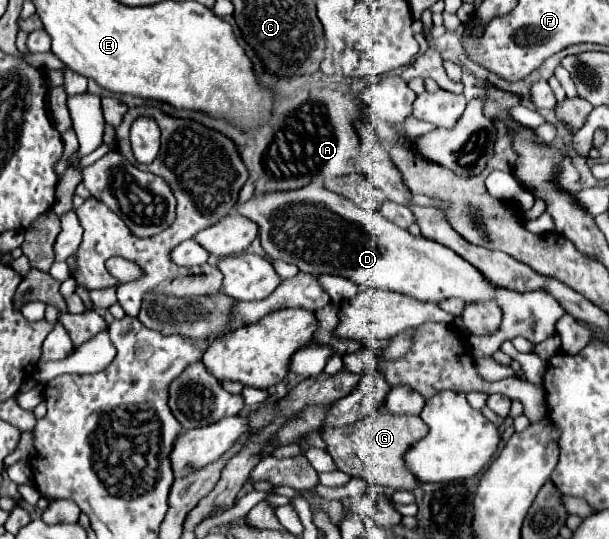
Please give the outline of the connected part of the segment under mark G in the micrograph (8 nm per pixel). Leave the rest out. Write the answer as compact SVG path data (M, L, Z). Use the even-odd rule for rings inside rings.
M375 412L375 416L367 416L361 422L355 422L355 426L347 426L347 430L321 430L321 438L325 440L327 452L335 460L337 468L351 478L359 476L369 484L387 486L393 490L415 490L421 482L411 474L403 456L415 442L425 438L427 432L429 426L419 416L391 418L391 414Z

